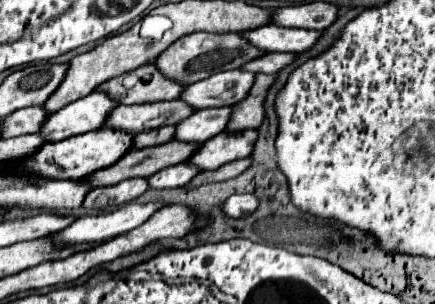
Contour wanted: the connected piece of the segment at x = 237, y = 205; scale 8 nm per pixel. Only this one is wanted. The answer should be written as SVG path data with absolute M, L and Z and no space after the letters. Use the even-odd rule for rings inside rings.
M236 194L222 204L222 212L230 218L244 218L258 210L258 198L254 194Z

